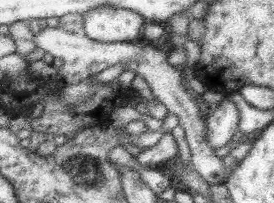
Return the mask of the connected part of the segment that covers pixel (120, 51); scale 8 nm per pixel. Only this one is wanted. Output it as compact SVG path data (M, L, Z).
M45 27L32 35L37 48L49 53L52 58L60 58L64 64L60 71L56 71L53 79L60 84L74 85L91 75L101 72L104 68L115 63L127 63L124 70L132 69L148 84L159 103L177 117L178 127L183 128L185 140L191 151L188 168L195 171L208 184L224 183L230 174L230 169L224 168L221 158L214 154L214 150L205 142L206 124L197 106L197 94L185 84L184 69L171 66L166 59L167 52L153 47L150 42L138 40L136 42L97 42L82 33L67 32L59 27Z

